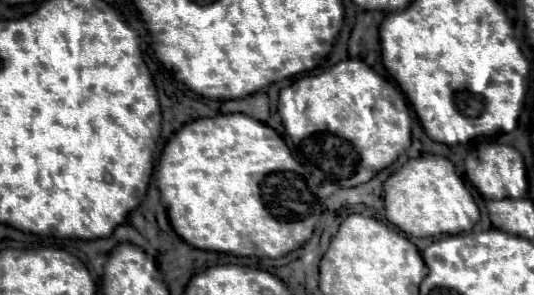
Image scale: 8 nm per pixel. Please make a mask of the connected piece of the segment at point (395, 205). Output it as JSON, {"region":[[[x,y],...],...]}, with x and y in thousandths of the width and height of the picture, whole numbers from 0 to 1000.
{"region":[[[788,525],[781,539],[766,539],[743,586],[736,586],[717,620],[717,647],[721,736],[747,783],[770,803],[878,790],[886,763],[897,749],[897,708],[837,532]]]}

